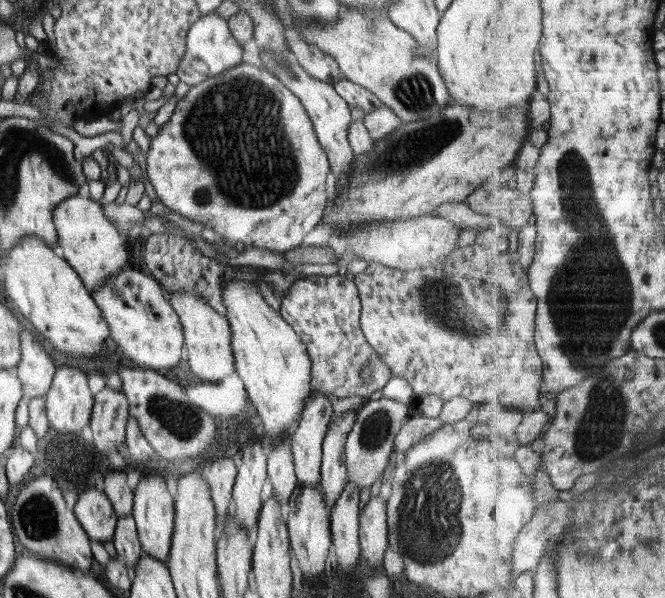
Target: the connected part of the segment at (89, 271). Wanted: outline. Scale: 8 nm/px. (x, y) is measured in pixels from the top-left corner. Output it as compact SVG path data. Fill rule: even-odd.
M79 192L62 200L53 211L53 223L57 230L57 250L60 256L76 270L84 287L92 294L102 289L107 281L129 268L127 237L118 232L116 226L104 214L99 201L94 201L85 192Z

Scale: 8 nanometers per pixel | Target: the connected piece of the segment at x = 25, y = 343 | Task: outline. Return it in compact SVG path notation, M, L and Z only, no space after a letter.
M22 328L20 337L21 359L15 371L22 382L24 398L31 400L36 396L45 396L57 368L31 332Z

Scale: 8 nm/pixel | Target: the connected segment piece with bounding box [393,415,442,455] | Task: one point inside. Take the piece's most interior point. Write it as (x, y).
(416, 427)

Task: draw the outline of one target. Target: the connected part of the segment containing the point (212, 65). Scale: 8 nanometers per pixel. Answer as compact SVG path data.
M217 11L210 12L206 16L201 16L190 27L186 37L186 52L180 59L175 74L180 77L181 82L190 86L198 85L208 78L222 75L225 70L243 62L241 45L232 36L227 19L220 16Z

